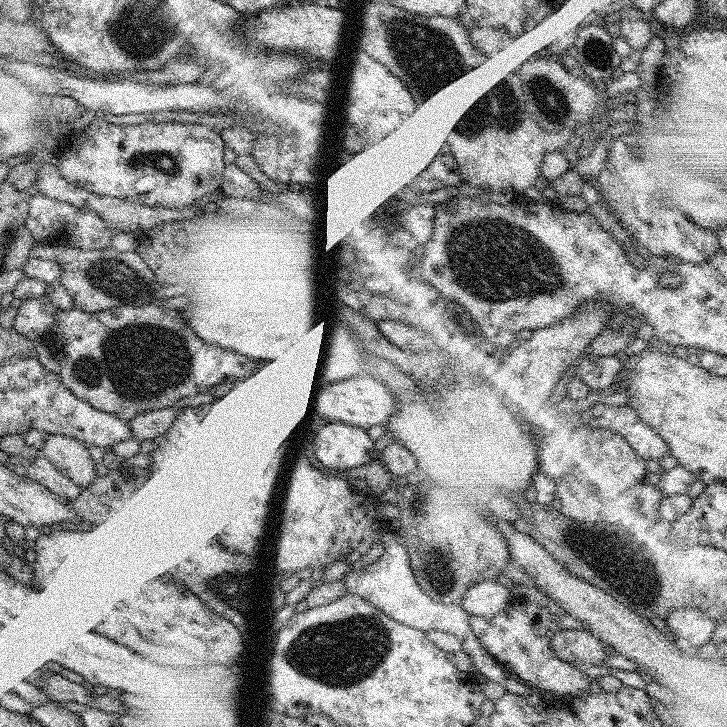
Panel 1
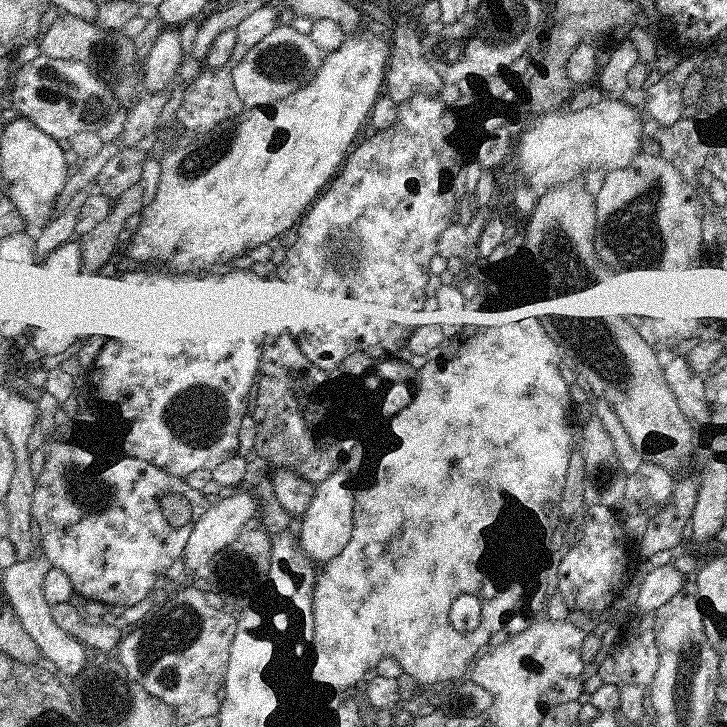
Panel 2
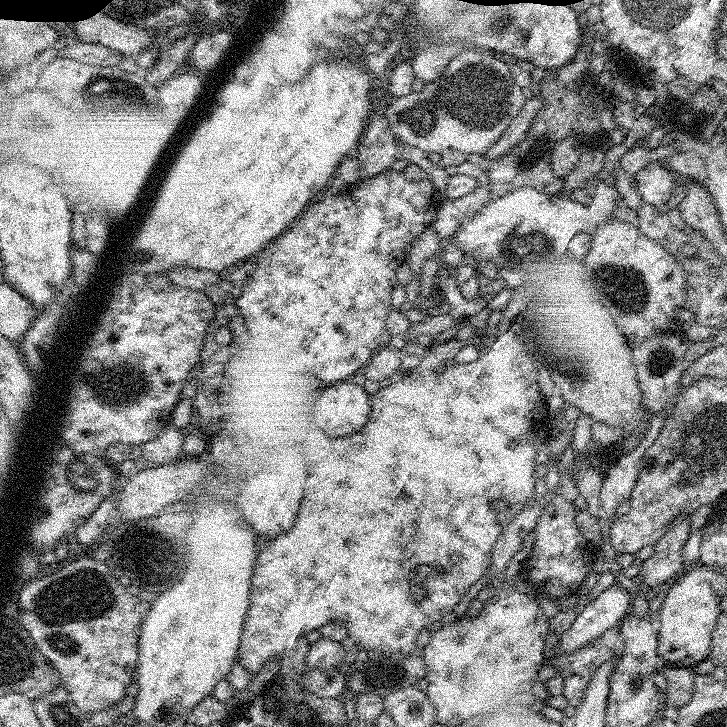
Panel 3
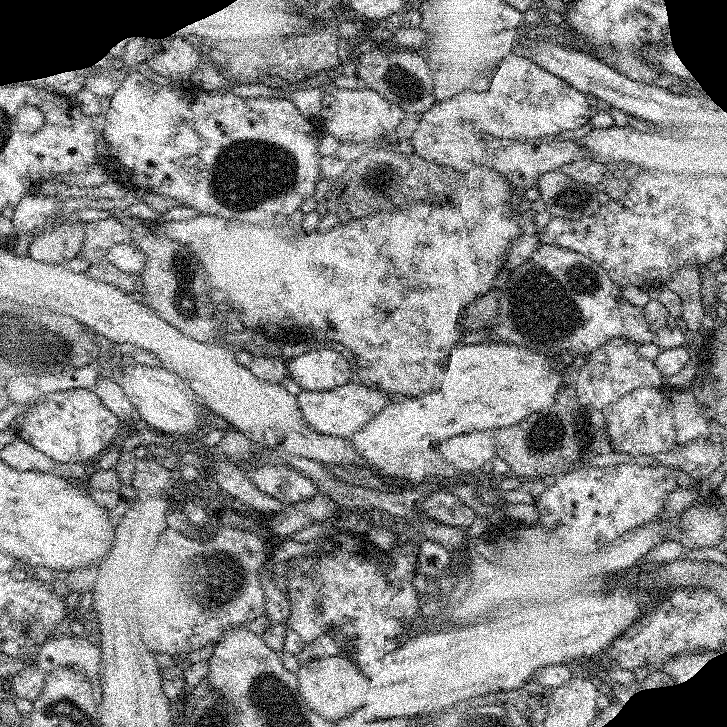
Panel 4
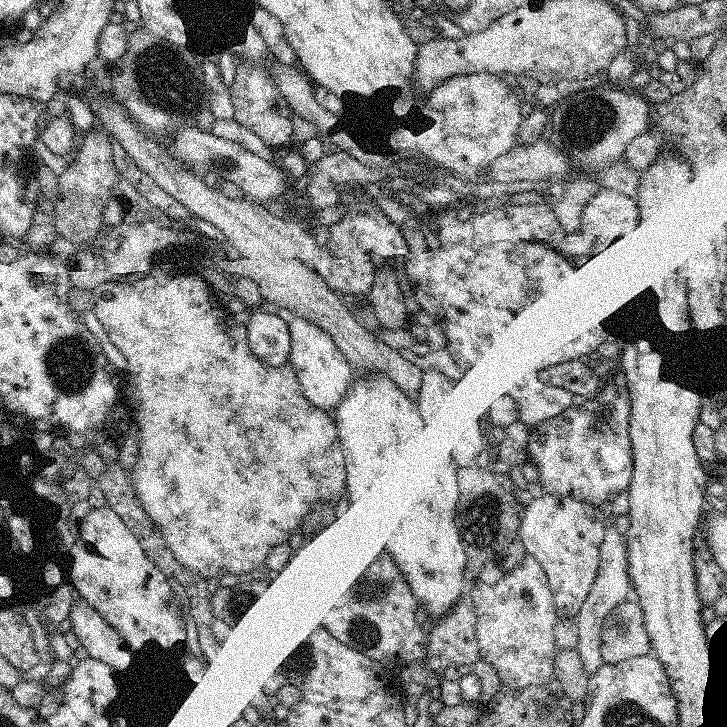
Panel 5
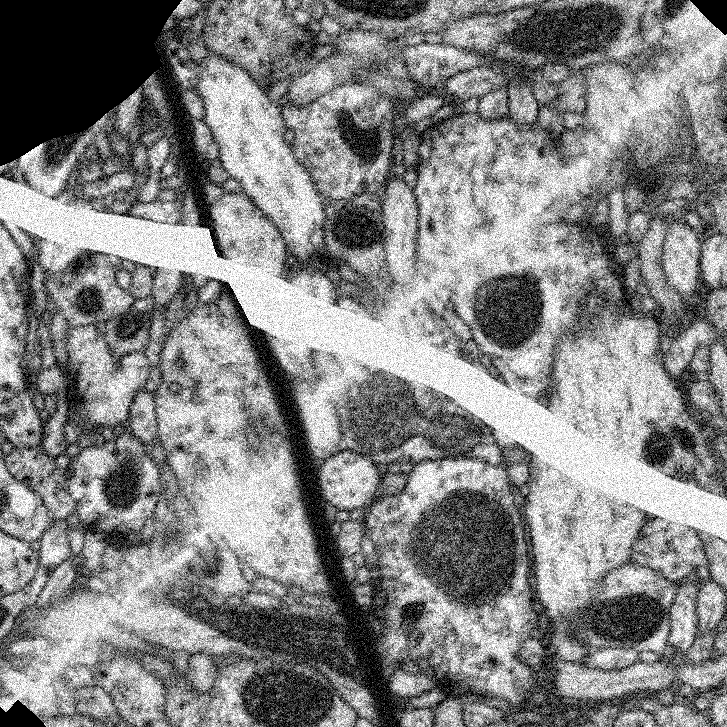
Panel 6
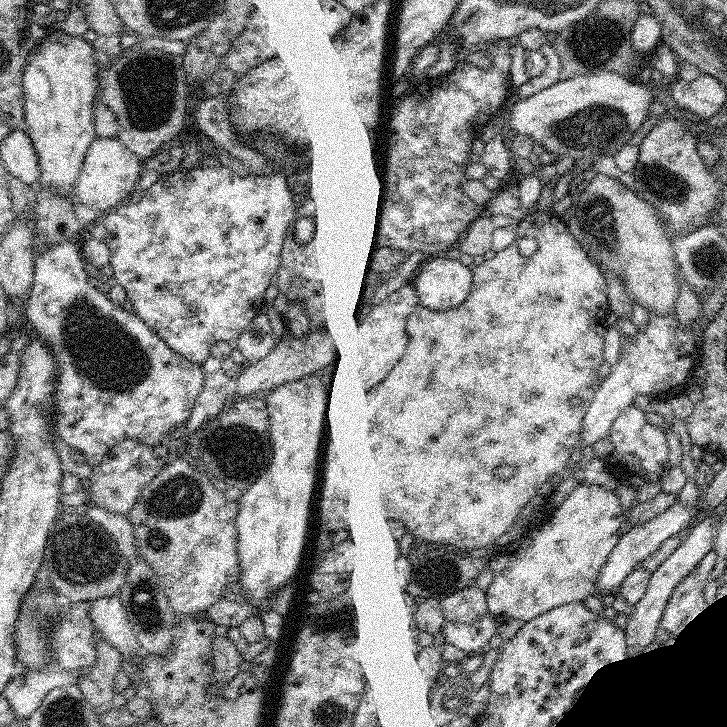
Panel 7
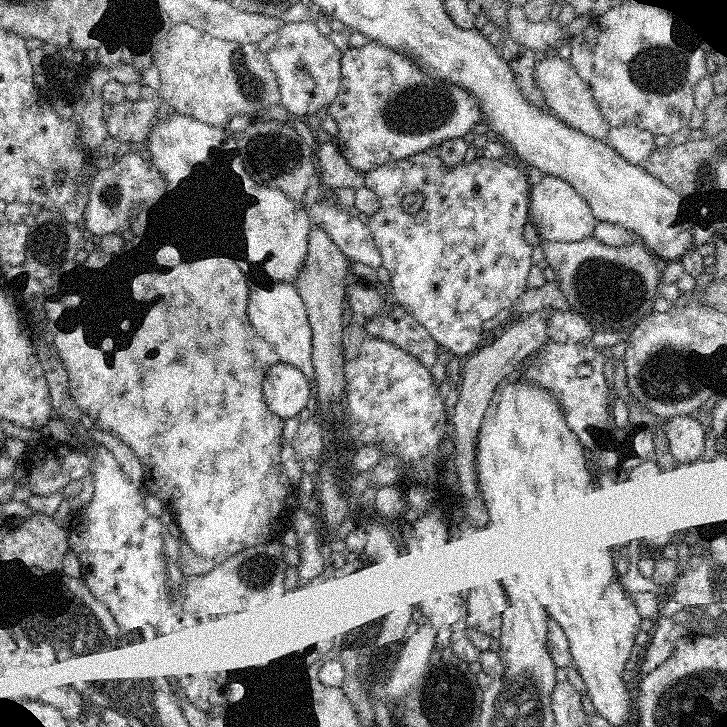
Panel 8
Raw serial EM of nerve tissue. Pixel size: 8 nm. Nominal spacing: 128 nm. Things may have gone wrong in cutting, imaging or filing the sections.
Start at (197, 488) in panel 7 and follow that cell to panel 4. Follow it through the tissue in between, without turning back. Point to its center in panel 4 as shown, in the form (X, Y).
(647, 420)

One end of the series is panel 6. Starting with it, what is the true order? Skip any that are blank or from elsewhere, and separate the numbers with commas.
6, 2, 3, 7, 8, 5, 4, 1

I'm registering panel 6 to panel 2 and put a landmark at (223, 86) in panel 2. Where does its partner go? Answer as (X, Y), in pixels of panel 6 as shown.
(678, 564)

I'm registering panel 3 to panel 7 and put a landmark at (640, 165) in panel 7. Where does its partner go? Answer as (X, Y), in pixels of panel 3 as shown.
(587, 259)

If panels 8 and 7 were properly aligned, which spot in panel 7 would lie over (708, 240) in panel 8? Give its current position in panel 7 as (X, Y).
(44, 32)

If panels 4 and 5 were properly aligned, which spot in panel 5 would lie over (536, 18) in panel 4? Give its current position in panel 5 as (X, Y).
(77, 659)

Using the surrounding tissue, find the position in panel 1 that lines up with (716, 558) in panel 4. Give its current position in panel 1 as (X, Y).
(55, 82)

